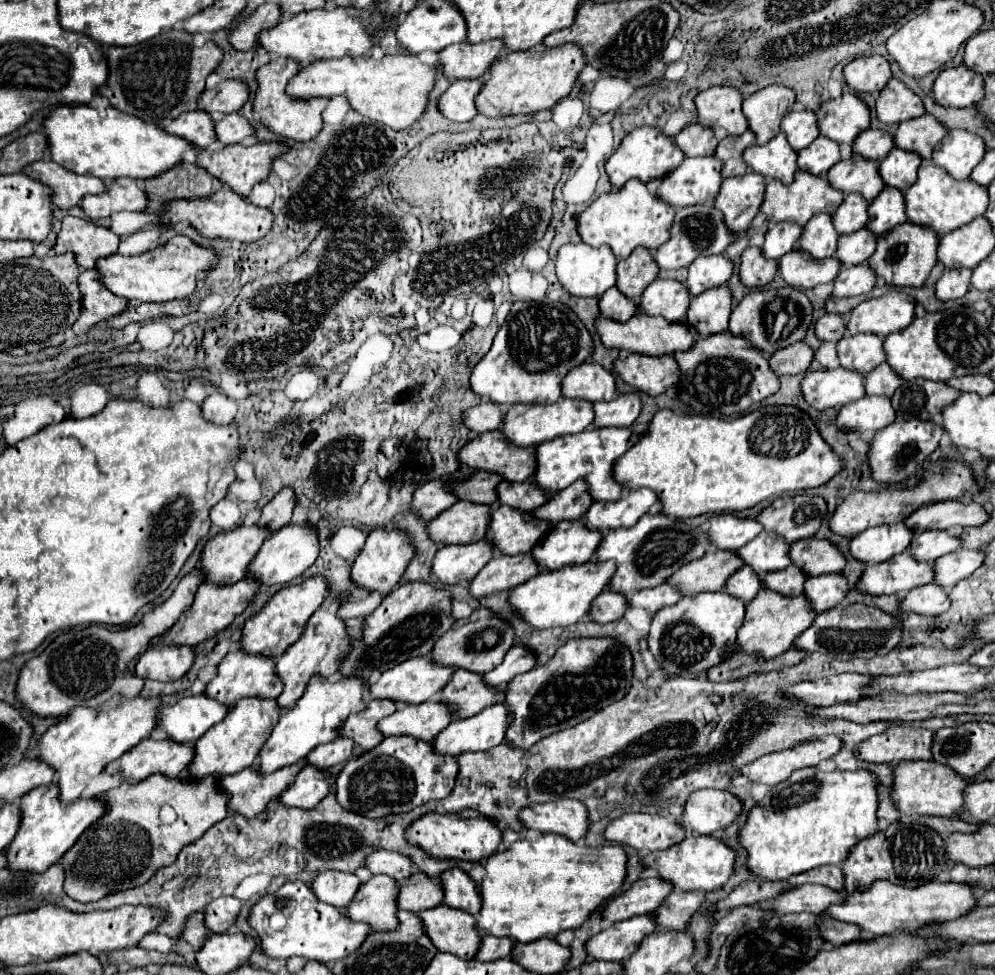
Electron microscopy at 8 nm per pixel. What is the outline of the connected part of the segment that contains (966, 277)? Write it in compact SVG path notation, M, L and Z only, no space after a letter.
M946 269L944 275L936 281L936 297L940 301L964 297L970 285L970 275L972 275L970 269L960 269L960 271Z

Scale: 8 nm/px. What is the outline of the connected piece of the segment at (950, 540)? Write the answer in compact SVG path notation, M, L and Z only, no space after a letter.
M924 531L916 535L908 547L908 553L922 563L932 563L938 557L952 553L960 547L960 541L948 531Z

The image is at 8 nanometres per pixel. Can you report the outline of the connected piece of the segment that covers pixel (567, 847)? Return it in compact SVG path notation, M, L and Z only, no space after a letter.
M544 833L536 841L516 841L510 849L488 857L484 867L486 877L480 883L482 911L476 923L478 929L496 937L510 937L520 943L530 943L532 939L542 939L548 935L558 935L566 929L580 927L600 905L604 905L612 895L616 895L622 889L628 873L628 855L622 845L580 847L564 835Z

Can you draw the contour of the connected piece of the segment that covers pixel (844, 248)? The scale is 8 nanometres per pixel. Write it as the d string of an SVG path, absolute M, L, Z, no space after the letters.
M860 229L852 235L840 235L836 259L850 267L866 263L868 257L876 251L876 235L872 235L868 229Z

